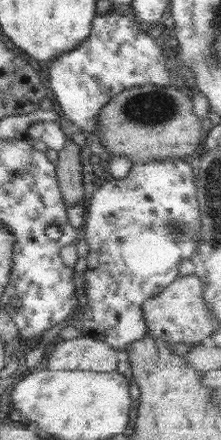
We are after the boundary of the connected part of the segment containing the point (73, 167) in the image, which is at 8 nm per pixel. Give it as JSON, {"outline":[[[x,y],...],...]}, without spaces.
{"outline":[[[69,140],[65,149],[58,152],[58,181],[62,187],[63,197],[68,206],[83,203],[85,185],[83,185],[83,165],[81,150]]]}

